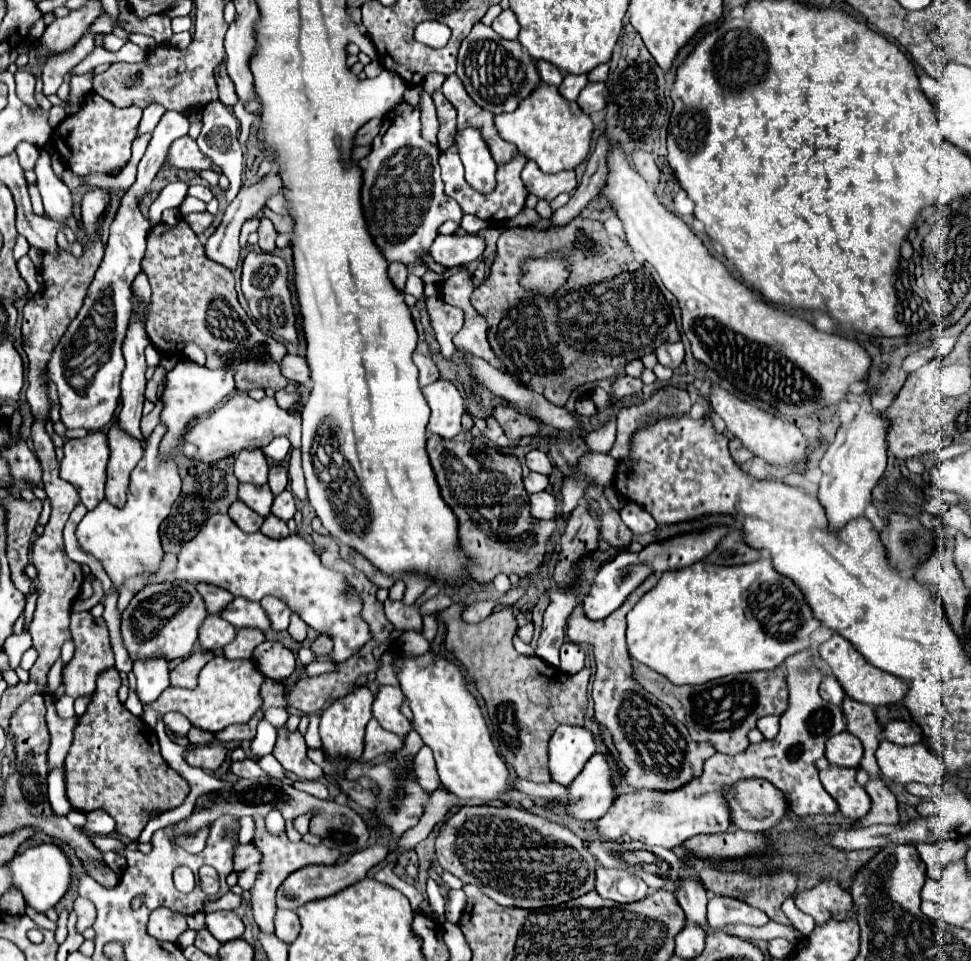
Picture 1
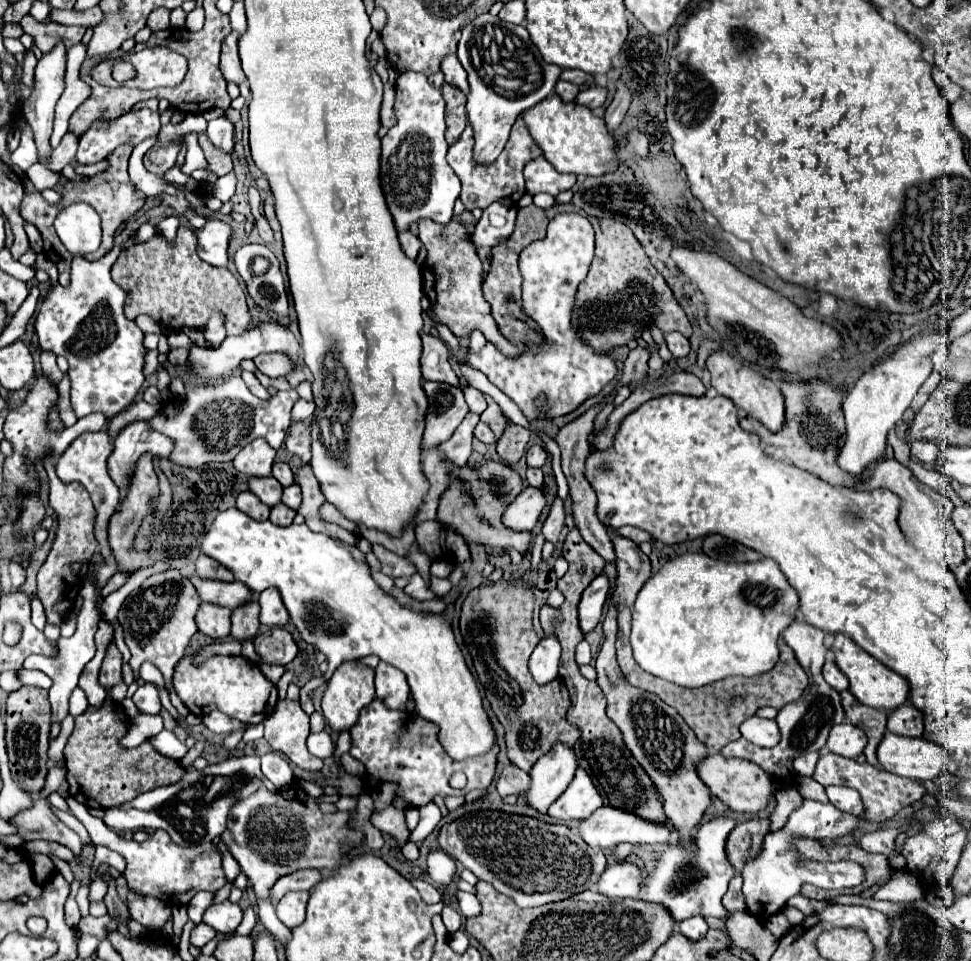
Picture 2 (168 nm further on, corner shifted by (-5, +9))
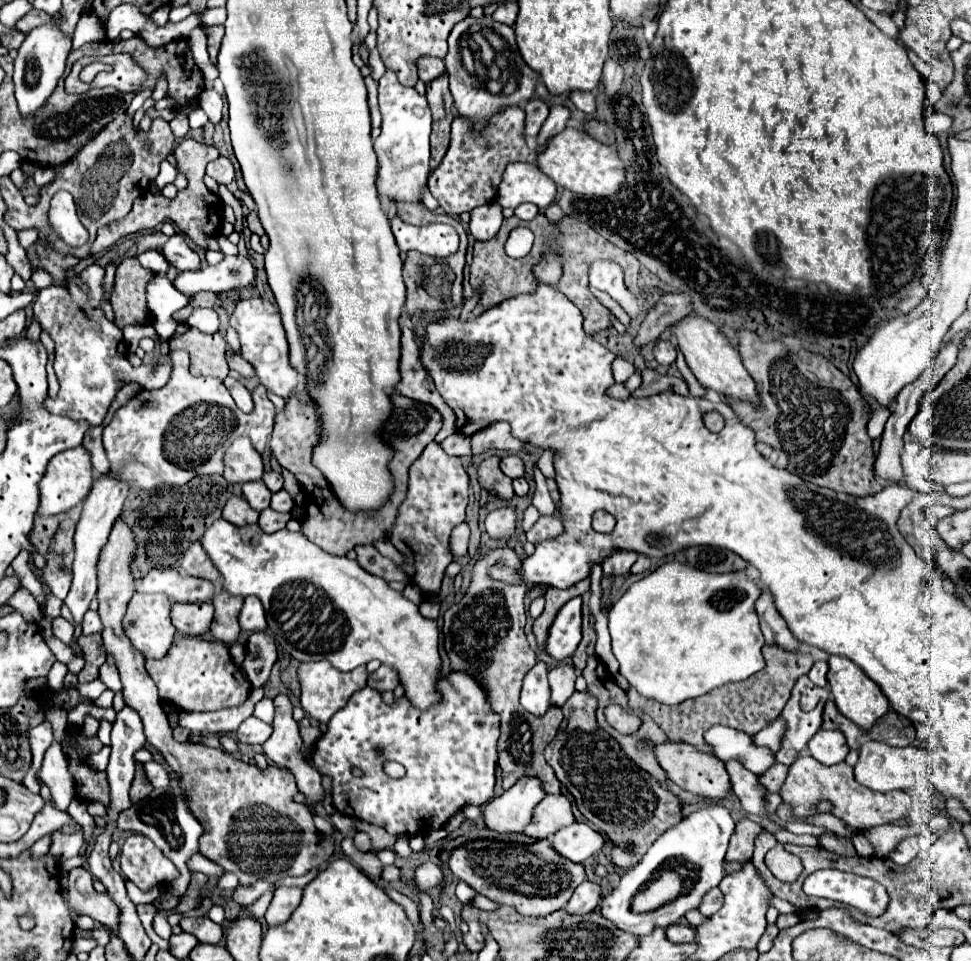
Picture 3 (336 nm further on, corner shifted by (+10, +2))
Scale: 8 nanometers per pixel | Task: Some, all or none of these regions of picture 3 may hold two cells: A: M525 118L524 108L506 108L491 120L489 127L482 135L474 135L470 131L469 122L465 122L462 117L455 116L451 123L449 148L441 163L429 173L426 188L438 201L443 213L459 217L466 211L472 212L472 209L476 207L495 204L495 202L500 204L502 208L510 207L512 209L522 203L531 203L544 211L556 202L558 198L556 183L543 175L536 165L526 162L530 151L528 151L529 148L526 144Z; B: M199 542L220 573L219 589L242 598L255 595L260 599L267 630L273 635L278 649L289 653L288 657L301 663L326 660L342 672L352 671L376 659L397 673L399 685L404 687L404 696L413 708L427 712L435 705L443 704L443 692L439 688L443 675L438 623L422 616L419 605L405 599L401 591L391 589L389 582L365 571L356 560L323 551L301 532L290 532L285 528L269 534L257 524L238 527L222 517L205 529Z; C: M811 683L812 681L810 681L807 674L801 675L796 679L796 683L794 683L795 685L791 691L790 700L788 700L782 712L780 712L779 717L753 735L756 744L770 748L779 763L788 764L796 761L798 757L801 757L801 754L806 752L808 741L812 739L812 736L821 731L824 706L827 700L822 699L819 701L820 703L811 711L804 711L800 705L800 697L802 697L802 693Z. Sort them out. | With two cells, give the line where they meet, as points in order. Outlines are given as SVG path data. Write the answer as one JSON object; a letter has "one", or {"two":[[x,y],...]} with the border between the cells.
{"A":{"two":[[525,162],[512,161],[503,171],[502,180],[499,183],[495,198],[496,201]]},"B":"one","C":{"two":[[779,715],[784,723],[784,730],[775,752]]}}

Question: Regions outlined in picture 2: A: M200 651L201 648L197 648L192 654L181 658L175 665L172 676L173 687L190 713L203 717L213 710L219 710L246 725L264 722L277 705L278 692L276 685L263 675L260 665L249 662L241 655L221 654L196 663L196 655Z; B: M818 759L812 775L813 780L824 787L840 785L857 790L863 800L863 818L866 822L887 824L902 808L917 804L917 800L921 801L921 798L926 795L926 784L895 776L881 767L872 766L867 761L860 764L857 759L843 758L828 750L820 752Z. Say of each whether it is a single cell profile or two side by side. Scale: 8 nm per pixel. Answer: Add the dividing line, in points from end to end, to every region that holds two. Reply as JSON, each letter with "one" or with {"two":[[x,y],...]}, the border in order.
{"A":"one","B":"one"}

